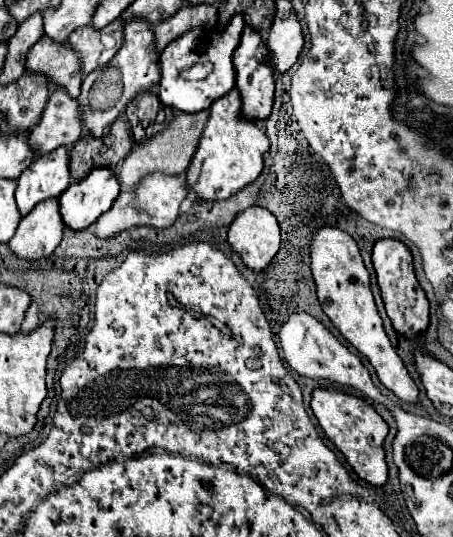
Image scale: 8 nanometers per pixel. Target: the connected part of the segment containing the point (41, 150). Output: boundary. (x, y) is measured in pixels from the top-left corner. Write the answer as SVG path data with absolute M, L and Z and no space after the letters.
M57 88L39 120L39 124L29 132L27 142L37 156L53 152L59 146L71 148L81 136L79 104L71 100L65 90Z

